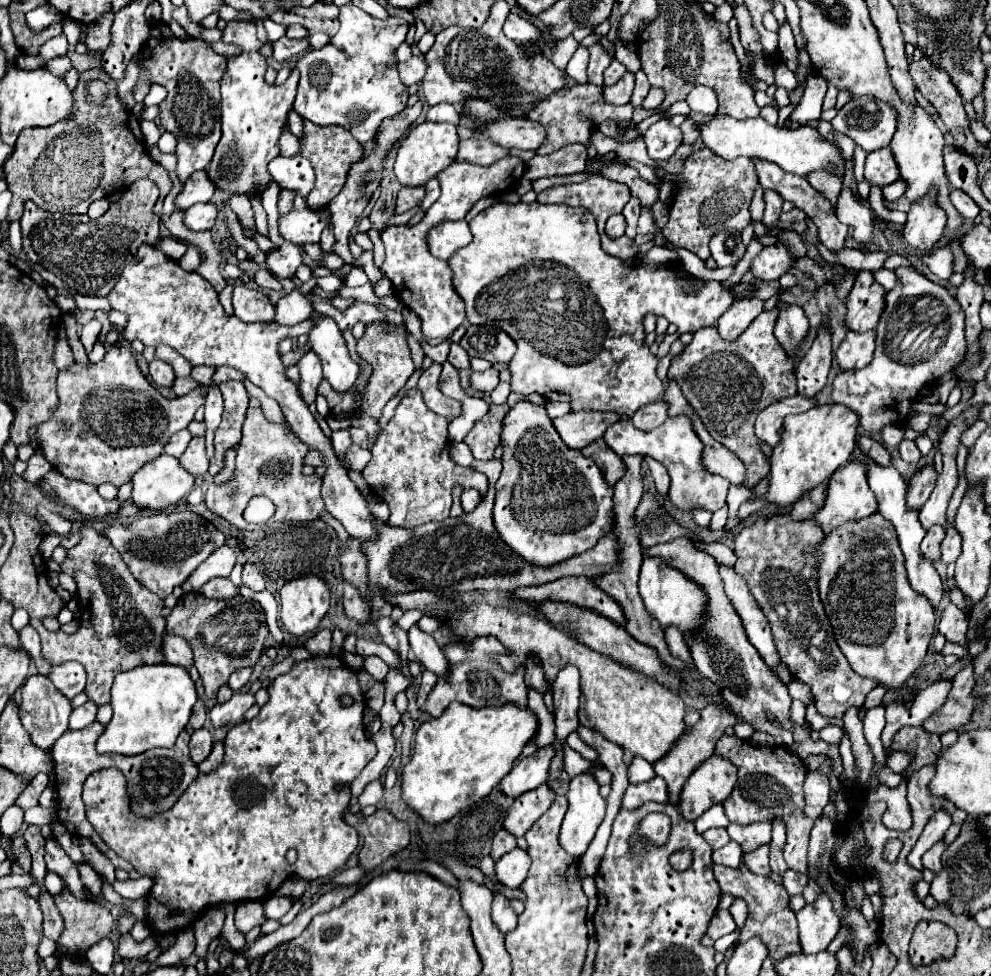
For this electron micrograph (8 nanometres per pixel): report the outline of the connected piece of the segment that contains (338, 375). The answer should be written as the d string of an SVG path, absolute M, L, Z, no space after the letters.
M314 314L310 320L314 320L316 326L312 328L308 342L312 344L312 350L322 358L324 378L336 392L352 390L358 378L358 364L350 358L342 332L328 316Z

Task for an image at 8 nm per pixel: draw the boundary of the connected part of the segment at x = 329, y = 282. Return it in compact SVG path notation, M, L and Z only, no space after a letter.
M334 275L317 278L317 285L325 292L331 293L340 289L344 285L344 281L338 279Z

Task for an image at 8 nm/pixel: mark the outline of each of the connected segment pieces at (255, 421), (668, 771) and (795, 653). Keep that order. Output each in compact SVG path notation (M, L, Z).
M250 398L248 416L244 422L244 436L246 438L242 438L238 444L234 480L224 486L210 484L204 498L206 508L212 510L216 516L228 520L232 526L240 530L250 530L252 526L242 516L244 508L248 506L250 498L268 496L276 504L276 514L272 516L274 520L292 520L292 522L318 520L326 512L320 494L322 476L302 474L304 456L308 454L310 448L292 430L286 430L284 426L270 422L264 416L262 404L256 398Z
M714 704L708 706L700 712L700 722L694 724L692 728L686 728L684 736L666 752L664 758L660 758L660 762L654 764L654 772L656 776L664 778L664 782L668 784L668 796L670 796L670 804L676 804L676 800L680 798L680 790L684 786L684 782L688 780L688 776L714 752L714 744L716 740L724 734L726 726L734 726L736 718L732 714L728 714L728 710L722 704Z
M790 516L758 518L756 522L744 526L742 532L734 540L734 544L736 544L734 554L738 558L734 570L740 578L746 580L760 610L768 618L782 662L788 666L788 670L792 672L794 678L798 678L800 682L804 682L812 688L812 696L814 696L814 704L816 704L818 712L826 718L842 718L848 708L852 708L852 706L860 708L866 700L866 694L872 688L876 688L878 684L876 684L876 680L858 676L850 668L850 664L846 662L844 654L840 652L840 648L834 640L828 616L824 614L824 606L818 598L818 584L816 584L816 566L818 566L816 564L818 562L816 548L822 542L822 538L824 538L824 532L822 532L820 524L816 524L816 520L796 522Z

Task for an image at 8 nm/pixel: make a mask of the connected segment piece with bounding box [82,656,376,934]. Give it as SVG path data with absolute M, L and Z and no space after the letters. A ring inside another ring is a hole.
M316 656L296 662L288 674L272 682L268 692L270 700L260 708L260 714L250 722L236 724L226 734L222 764L206 776L200 774L168 812L150 818L136 816L130 810L126 778L118 768L98 770L84 782L82 798L94 830L108 848L132 862L140 876L148 876L154 882L146 898L146 924L154 934L186 930L196 922L198 914L220 902L234 904L270 898L292 874L302 880L332 876L344 868L350 854L358 848L358 832L344 824L342 810L350 804L350 782L376 756L376 746L362 730L364 700L356 672L342 658ZM342 696L350 696L354 704L342 706ZM290 848L298 852L294 864L286 860Z

